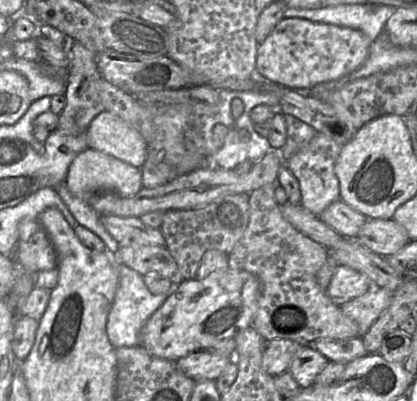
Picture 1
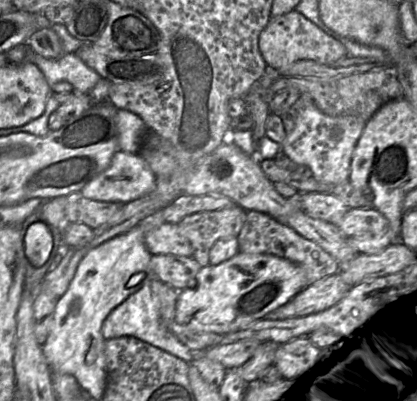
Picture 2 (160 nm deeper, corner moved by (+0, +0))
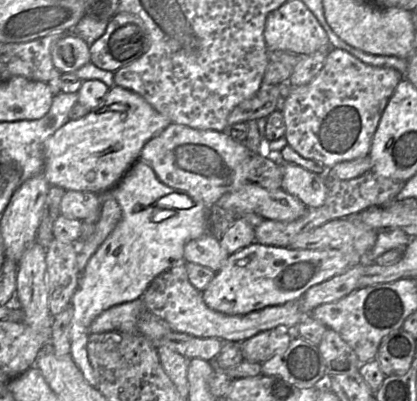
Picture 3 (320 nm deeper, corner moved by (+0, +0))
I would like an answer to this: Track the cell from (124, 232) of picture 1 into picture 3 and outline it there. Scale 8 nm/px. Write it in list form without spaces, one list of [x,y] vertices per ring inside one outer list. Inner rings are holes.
[[[207,233],[185,245],[183,261],[205,266],[216,273],[228,257],[229,254],[221,247],[220,240]]]

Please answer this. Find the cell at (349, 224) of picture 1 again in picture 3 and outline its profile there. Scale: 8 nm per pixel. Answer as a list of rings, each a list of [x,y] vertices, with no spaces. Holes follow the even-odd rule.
[[[280,162],[283,173],[282,189],[296,197],[307,208],[323,205],[328,194],[322,176],[296,164]]]

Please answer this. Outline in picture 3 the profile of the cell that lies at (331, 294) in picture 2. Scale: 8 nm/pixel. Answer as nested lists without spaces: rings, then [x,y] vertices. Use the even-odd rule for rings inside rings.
[[[185,261],[155,277],[141,298],[146,309],[165,320],[174,331],[198,338],[217,338],[223,342],[241,343],[260,332],[277,327],[293,332],[299,322],[307,316],[301,311],[299,300],[268,306],[245,315],[226,315],[212,310],[205,304],[202,292],[190,283]]]

